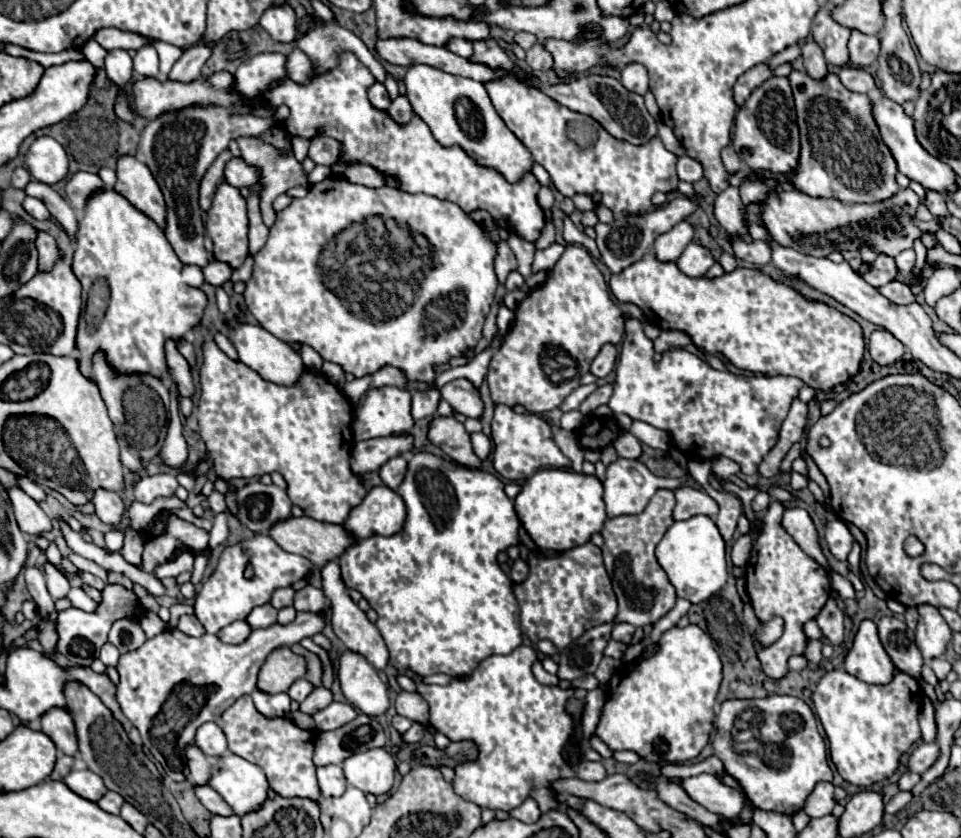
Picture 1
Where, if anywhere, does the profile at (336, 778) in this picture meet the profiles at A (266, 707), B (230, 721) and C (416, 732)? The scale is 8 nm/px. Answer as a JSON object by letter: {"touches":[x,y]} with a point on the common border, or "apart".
{"A":"apart","B":{"touches":[317,783]},"C":"apart"}

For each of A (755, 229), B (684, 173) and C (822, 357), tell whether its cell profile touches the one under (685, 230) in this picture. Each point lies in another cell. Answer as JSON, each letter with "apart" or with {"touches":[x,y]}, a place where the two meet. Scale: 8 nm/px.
{"A":"apart","B":"apart","C":{"touches":[661,259]}}

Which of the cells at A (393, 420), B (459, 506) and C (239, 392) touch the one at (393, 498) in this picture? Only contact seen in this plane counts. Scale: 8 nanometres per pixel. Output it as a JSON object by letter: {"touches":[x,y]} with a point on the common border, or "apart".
{"A":"apart","B":{"touches":[403,523]},"C":{"touches":[355,506]}}

